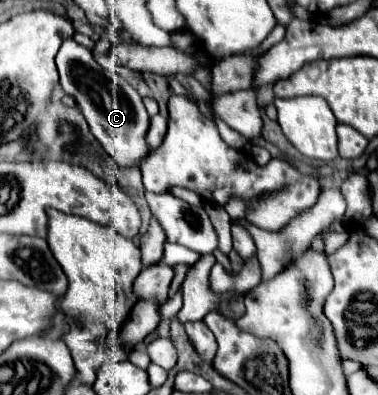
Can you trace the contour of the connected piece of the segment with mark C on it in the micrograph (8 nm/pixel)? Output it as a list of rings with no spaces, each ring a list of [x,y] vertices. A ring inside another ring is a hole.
[[[65,41],[57,53],[57,69],[61,75],[61,87],[67,95],[73,95],[81,107],[93,137],[103,145],[117,167],[141,167],[149,157],[151,147],[147,143],[149,115],[141,101],[141,95],[117,73],[103,73],[101,65],[93,59],[91,51],[75,41]]]

